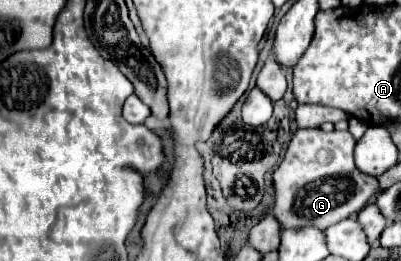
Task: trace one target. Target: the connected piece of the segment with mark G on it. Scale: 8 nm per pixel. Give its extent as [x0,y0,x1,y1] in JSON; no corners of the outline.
[273,128,379,230]

